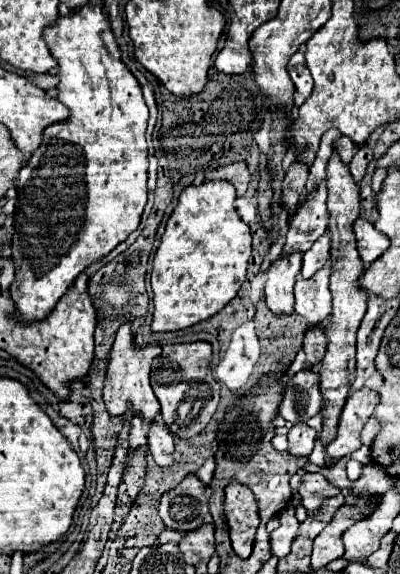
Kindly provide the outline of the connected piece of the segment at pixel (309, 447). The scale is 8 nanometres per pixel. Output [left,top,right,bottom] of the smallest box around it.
[289,423,317,457]

